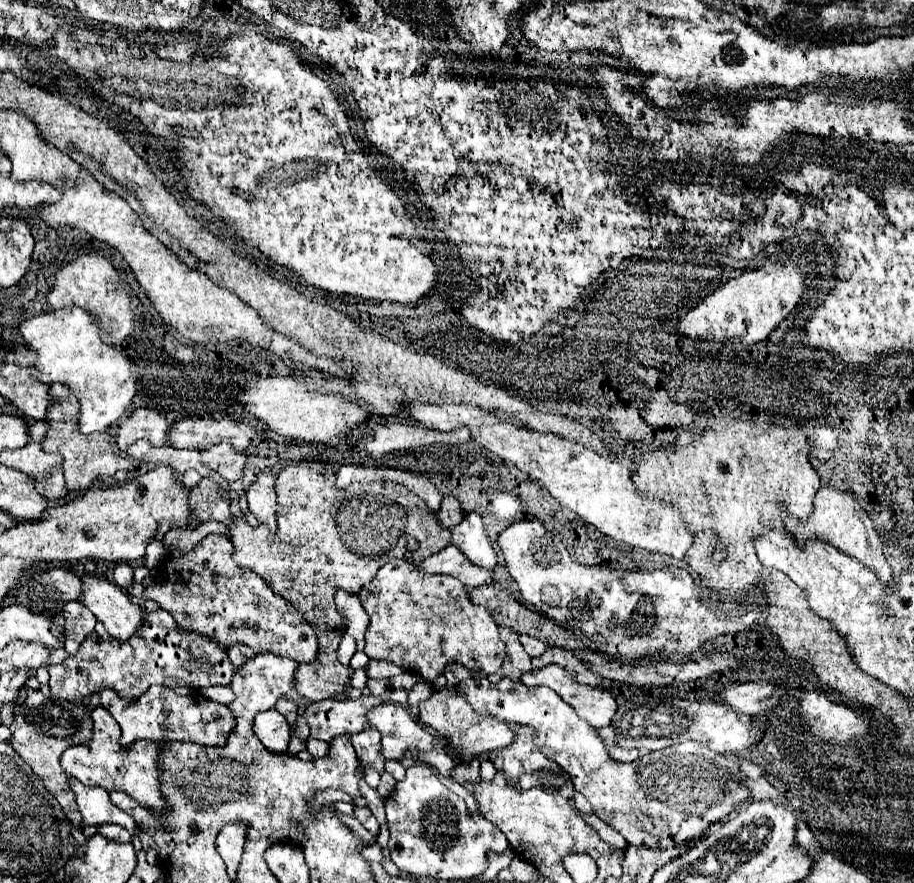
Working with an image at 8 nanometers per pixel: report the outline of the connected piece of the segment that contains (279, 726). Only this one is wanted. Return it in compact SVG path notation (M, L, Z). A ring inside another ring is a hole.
M275 709L261 711L255 717L253 731L255 731L255 735L259 737L259 741L269 751L273 751L273 753L287 753L287 745L289 745L289 739L291 739L289 723Z

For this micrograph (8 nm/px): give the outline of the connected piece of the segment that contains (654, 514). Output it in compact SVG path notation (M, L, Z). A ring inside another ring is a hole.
M451 401L445 405L411 403L409 409L411 415L423 427L429 429L453 431L459 427L467 427L471 431L471 437L479 445L483 445L485 449L501 457L505 463L519 469L531 481L541 483L553 499L557 499L563 507L577 513L583 521L597 527L603 535L609 535L631 547L671 555L675 559L683 559L685 551L693 543L693 535L685 529L683 519L675 505L637 495L629 469L623 461L607 461L583 445L565 441L551 433L521 429L509 421L501 421L493 413L487 413L467 403L463 405ZM527 437L531 437L531 441L527 441Z

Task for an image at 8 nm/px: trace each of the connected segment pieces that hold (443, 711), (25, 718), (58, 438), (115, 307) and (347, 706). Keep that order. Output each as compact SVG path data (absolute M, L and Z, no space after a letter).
M447 687L443 691L433 693L419 707L421 707L419 721L423 725L435 729L447 741L447 747L451 747L451 753L455 753L463 763L471 763L483 751L501 749L513 741L513 731L509 729L507 723L501 723L489 715L475 713L473 707L463 697L457 695L455 687Z
M23 687L21 691L25 693L25 699L23 699L23 703L13 707L13 723L9 725L11 737L7 739L7 743L23 757L23 761L33 769L33 773L45 785L45 789L59 801L65 817L75 827L81 827L81 817L77 811L75 795L69 787L69 777L65 775L65 771L61 767L61 753L67 747L89 741L93 723L91 723L89 715L83 713L85 705L53 701L51 697L45 697L41 691L33 691L29 687Z
M53 383L49 389L53 401L49 403L47 409L47 433L45 439L41 441L41 449L47 453L57 453L63 457L63 473L65 473L65 489L71 493L79 493L89 489L99 477L111 477L119 469L129 471L133 465L115 455L115 447L107 441L107 437L93 437L93 435L81 435L77 429L77 419L79 419L79 401L73 397L73 393L67 389L67 385Z
M81 255L69 265L65 265L57 273L57 281L47 295L47 303L51 311L63 307L81 307L101 323L101 337L107 345L119 345L131 331L133 331L133 311L131 311L131 297L127 293L127 285L119 279L119 269L111 265L109 259L101 255Z
M363 695L359 699L323 699L319 703L309 703L305 709L305 717L313 731L319 731L321 741L331 741L339 735L359 733L367 725L367 711L375 705L383 703L379 697Z

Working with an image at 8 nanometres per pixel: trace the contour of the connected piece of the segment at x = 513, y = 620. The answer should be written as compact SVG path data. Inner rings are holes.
M481 585L481 587L475 587L475 589L469 591L469 599L471 599L475 605L483 605L483 607L491 613L491 617L497 621L497 625L501 625L501 627L511 627L515 633L527 633L527 635L531 635L531 637L535 637L535 639L539 639L539 641L543 641L543 643L555 645L555 647L573 649L573 647L571 647L571 643L573 643L573 633L571 633L571 631L563 629L563 627L557 625L553 619L549 619L549 617L545 617L545 615L541 615L541 613L537 613L537 611L531 611L531 609L527 609L525 605L517 603L515 597L513 597L509 591L505 591L505 589L497 587L497 585Z

